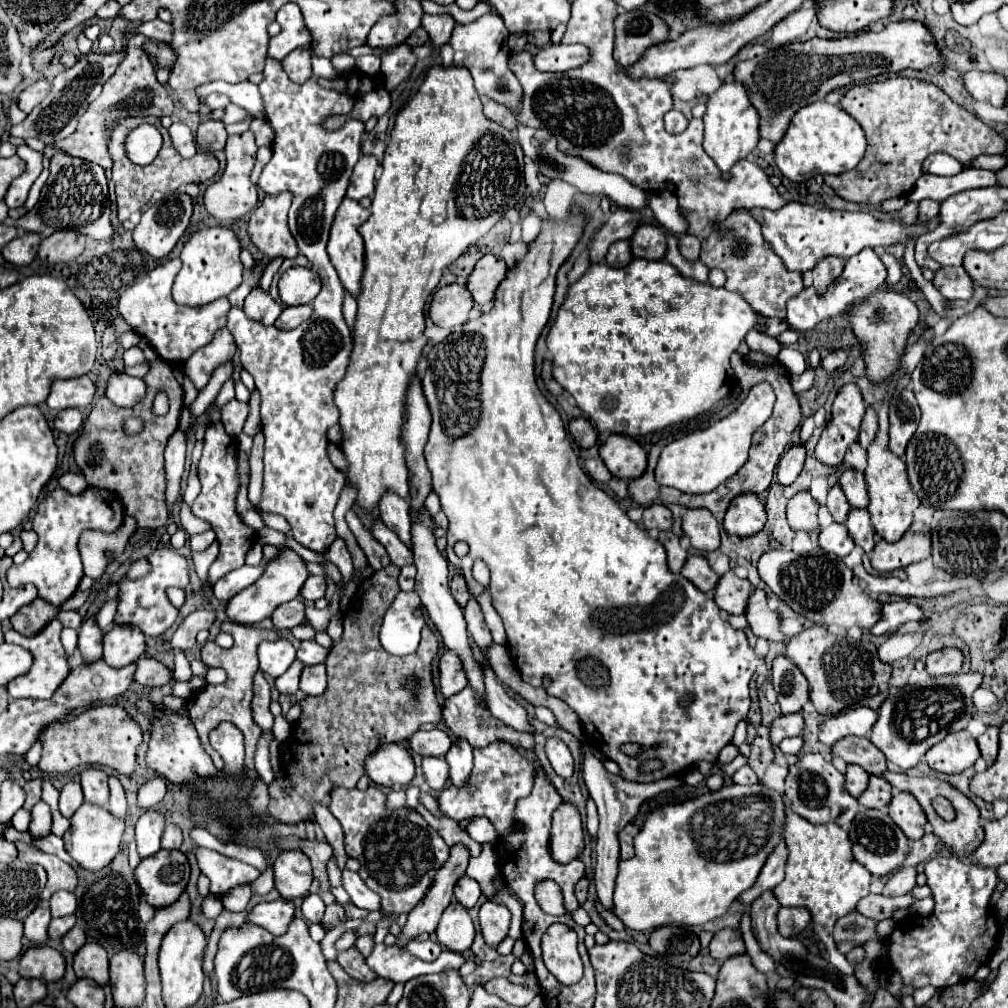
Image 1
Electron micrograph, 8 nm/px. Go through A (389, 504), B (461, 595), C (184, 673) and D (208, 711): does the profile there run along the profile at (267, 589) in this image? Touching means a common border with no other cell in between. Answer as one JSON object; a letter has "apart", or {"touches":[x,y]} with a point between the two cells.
{"A":"apart","B":"apart","C":"apart","D":{"touches":[238,623]}}

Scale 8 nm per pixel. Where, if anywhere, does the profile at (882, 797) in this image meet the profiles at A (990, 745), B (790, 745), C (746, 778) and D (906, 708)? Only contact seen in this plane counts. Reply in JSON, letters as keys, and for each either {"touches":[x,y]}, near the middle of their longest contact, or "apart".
{"A":"apart","B":"apart","C":"apart","D":"apart"}

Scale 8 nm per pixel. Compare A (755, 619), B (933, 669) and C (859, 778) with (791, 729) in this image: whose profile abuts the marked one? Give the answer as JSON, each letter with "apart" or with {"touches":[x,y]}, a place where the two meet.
{"A":"apart","B":"apart","C":"apart"}

